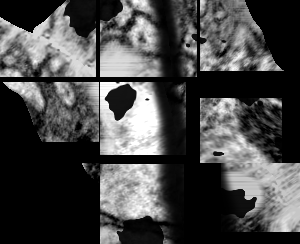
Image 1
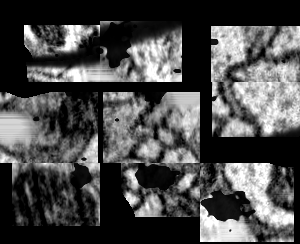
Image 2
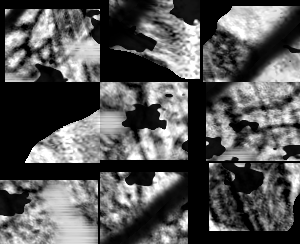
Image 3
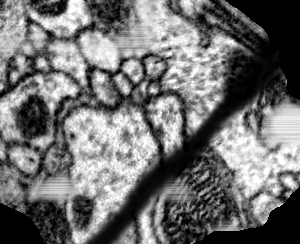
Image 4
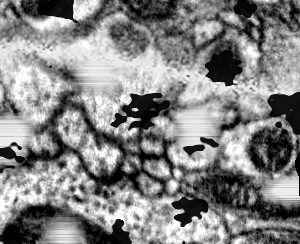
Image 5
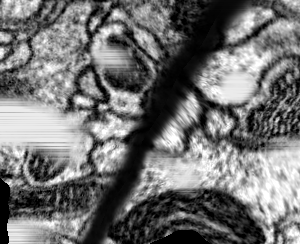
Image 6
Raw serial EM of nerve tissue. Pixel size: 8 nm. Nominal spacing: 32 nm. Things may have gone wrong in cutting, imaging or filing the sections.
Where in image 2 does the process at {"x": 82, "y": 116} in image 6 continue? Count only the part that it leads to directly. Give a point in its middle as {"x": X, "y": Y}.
{"x": 152, "y": 150}

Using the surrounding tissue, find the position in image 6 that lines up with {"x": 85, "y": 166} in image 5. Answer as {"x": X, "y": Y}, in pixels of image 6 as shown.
{"x": 184, "y": 146}

